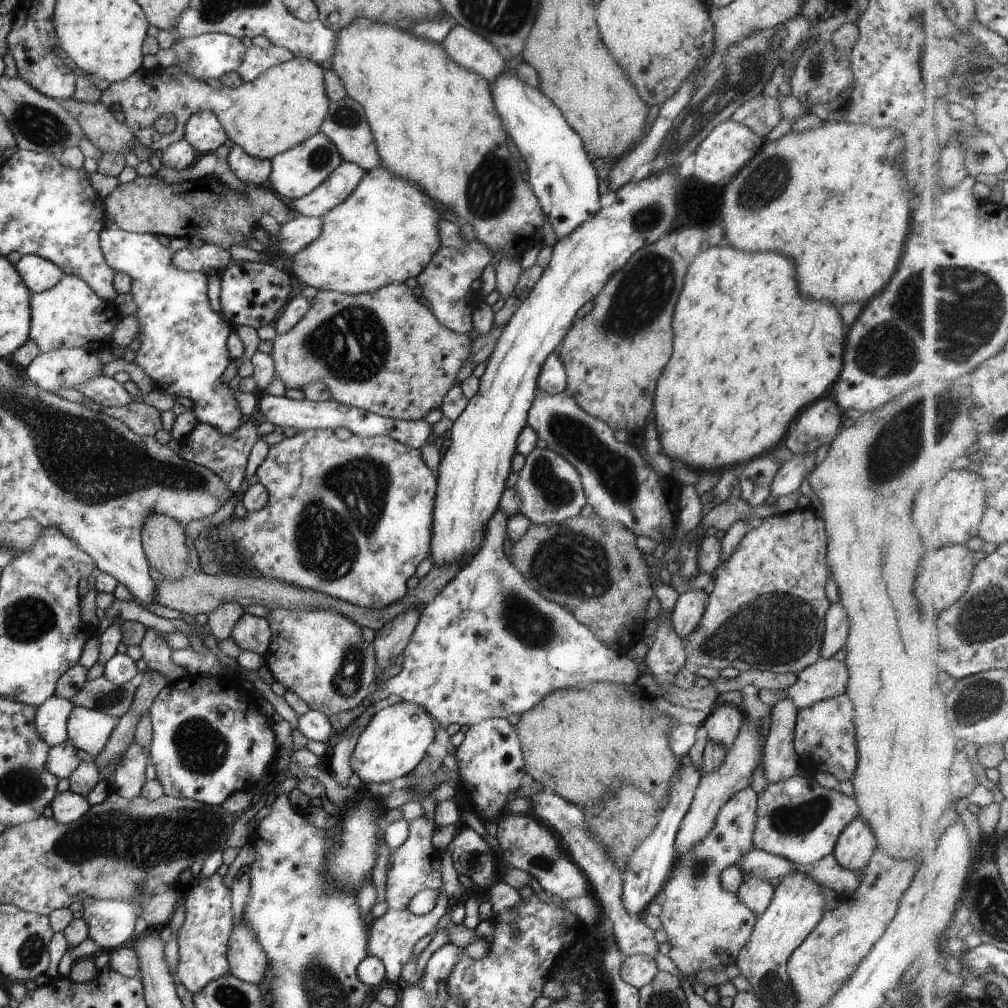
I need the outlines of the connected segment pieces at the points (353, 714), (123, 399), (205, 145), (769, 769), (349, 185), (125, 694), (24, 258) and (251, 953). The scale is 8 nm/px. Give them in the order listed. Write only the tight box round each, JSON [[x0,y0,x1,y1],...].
[[329,507,642,731],[77,375,133,408],[182,109,227,156],[761,697,803,783],[288,161,365,216],[70,671,142,719],[14,254,63,294],[226,919,265,985]]

